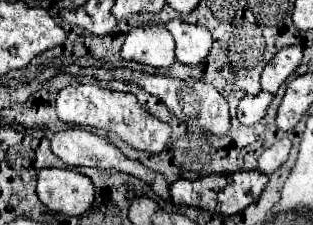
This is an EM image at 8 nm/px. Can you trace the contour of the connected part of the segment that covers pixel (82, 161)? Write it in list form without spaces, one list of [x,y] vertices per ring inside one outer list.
[[[71,128],[71,130],[63,130],[63,132],[55,134],[51,142],[53,142],[53,144],[51,144],[53,154],[59,156],[59,158],[61,158],[65,164],[69,164],[69,166],[89,166],[89,168],[101,168],[101,170],[111,170],[111,168],[113,168],[113,170],[117,170],[117,172],[125,172],[125,174],[135,176],[137,180],[149,184],[151,190],[153,190],[159,198],[163,198],[165,202],[169,200],[169,184],[165,182],[165,178],[161,178],[161,174],[153,174],[153,170],[141,166],[139,162],[123,158],[123,154],[121,154],[113,144],[109,144],[105,138],[99,138],[99,136],[95,136],[95,134],[91,134],[91,132],[83,130],[83,128]]]

